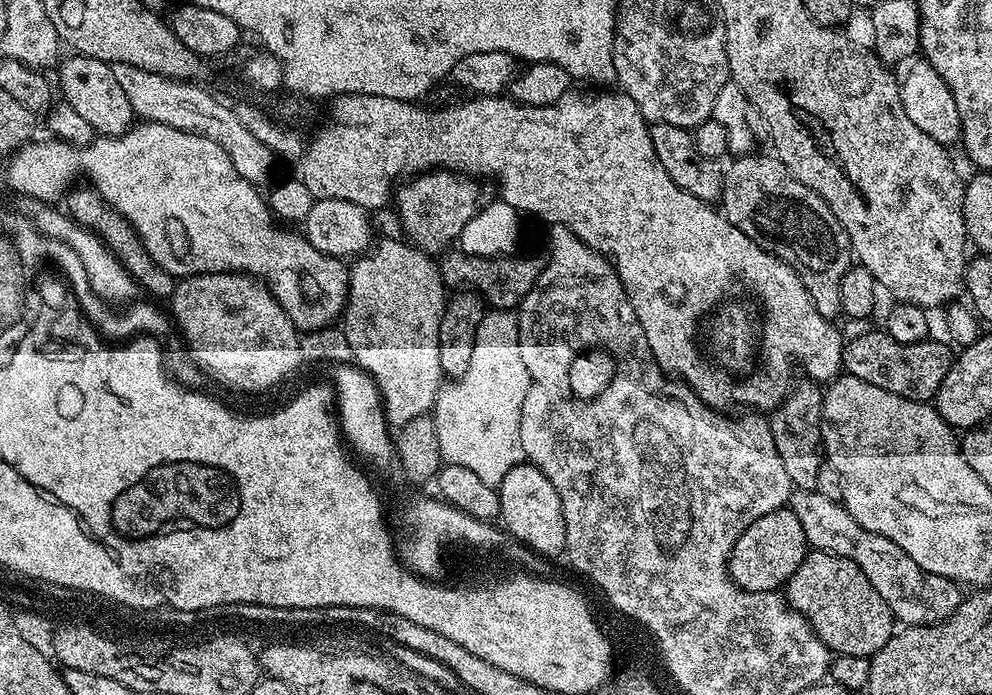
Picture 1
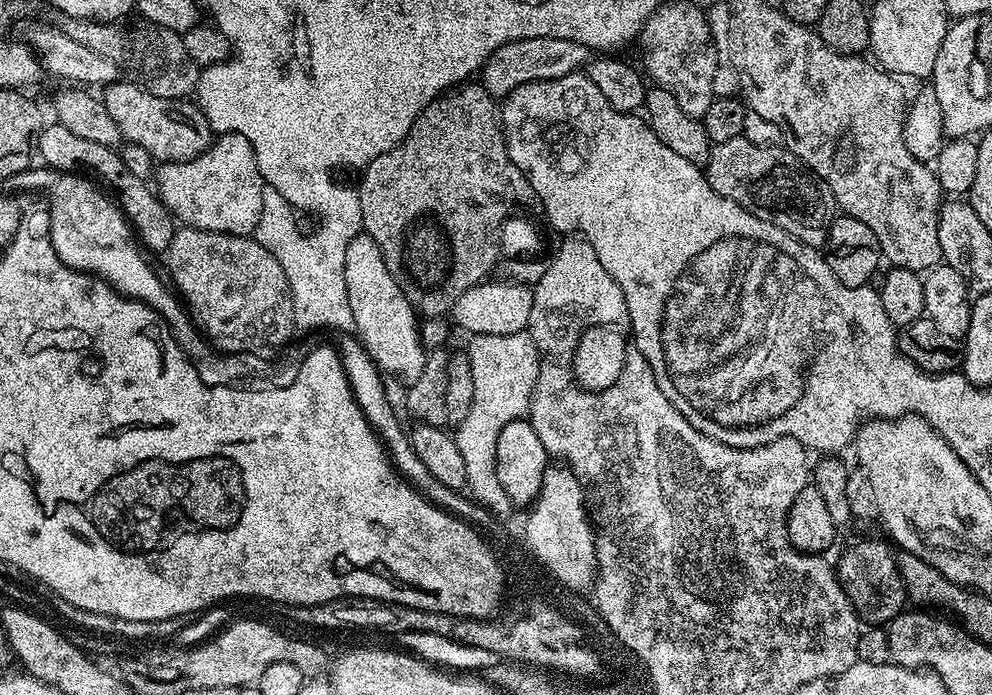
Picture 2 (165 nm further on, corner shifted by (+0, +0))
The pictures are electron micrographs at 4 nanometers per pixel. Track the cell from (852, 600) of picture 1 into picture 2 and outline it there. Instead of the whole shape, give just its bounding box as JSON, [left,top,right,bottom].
[834,539,906,625]

